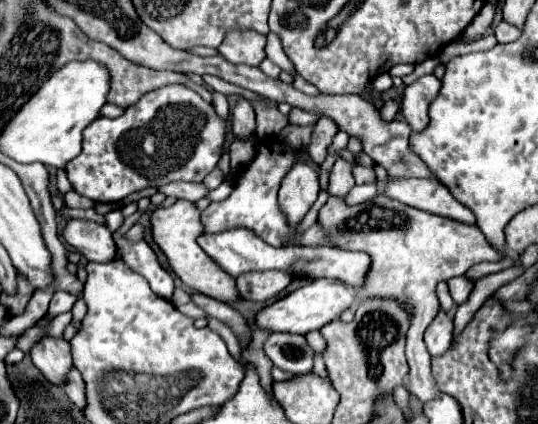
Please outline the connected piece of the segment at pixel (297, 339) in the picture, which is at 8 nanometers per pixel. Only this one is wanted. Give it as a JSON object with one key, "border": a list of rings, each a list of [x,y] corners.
{"border":[[[272,333],[264,343],[264,353],[272,361],[272,365],[288,373],[312,371],[314,351],[308,347],[304,335]]]}

